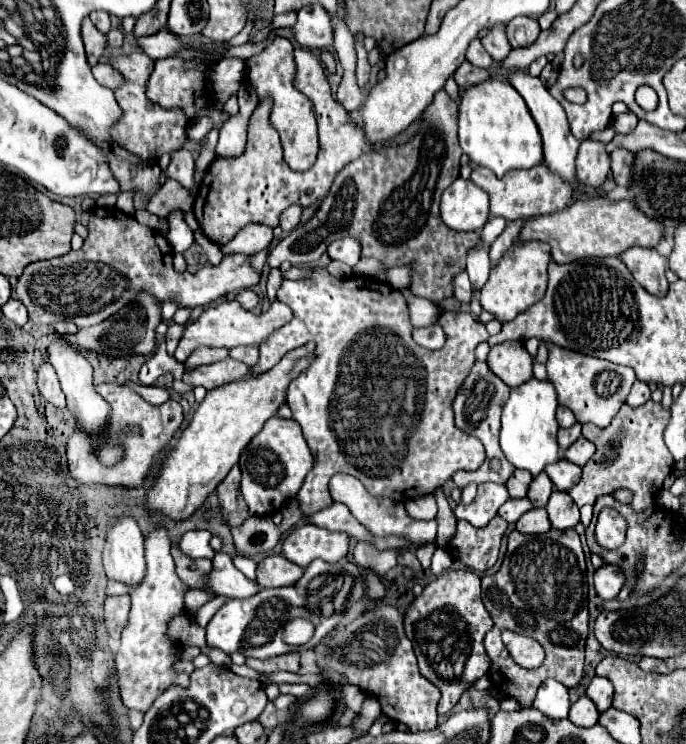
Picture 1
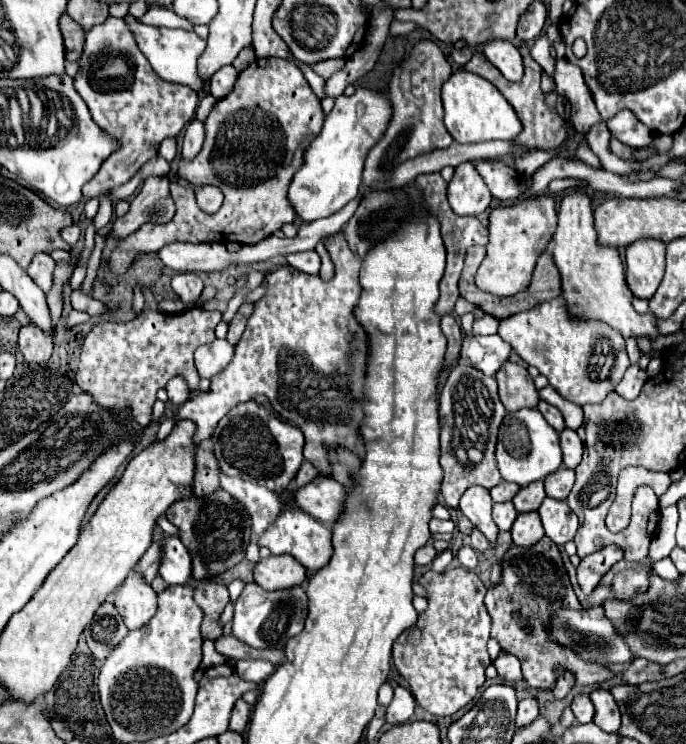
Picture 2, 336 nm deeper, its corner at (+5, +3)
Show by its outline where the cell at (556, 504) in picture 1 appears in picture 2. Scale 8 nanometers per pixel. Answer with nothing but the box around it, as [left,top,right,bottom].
[538,497,578,547]

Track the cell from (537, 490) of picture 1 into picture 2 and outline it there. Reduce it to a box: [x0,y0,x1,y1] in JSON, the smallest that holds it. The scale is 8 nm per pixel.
[512,481,546,513]

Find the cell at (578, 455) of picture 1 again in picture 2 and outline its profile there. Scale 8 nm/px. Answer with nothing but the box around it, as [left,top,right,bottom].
[560,429,582,469]

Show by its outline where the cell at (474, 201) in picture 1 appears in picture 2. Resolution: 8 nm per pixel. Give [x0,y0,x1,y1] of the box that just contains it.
[448,163,492,215]

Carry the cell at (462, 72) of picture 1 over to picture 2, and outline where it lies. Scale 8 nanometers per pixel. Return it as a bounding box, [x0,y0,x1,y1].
[464,45,566,149]

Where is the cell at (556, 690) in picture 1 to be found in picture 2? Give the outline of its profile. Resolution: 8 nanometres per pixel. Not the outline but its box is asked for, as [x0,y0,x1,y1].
[516,697,538,727]

